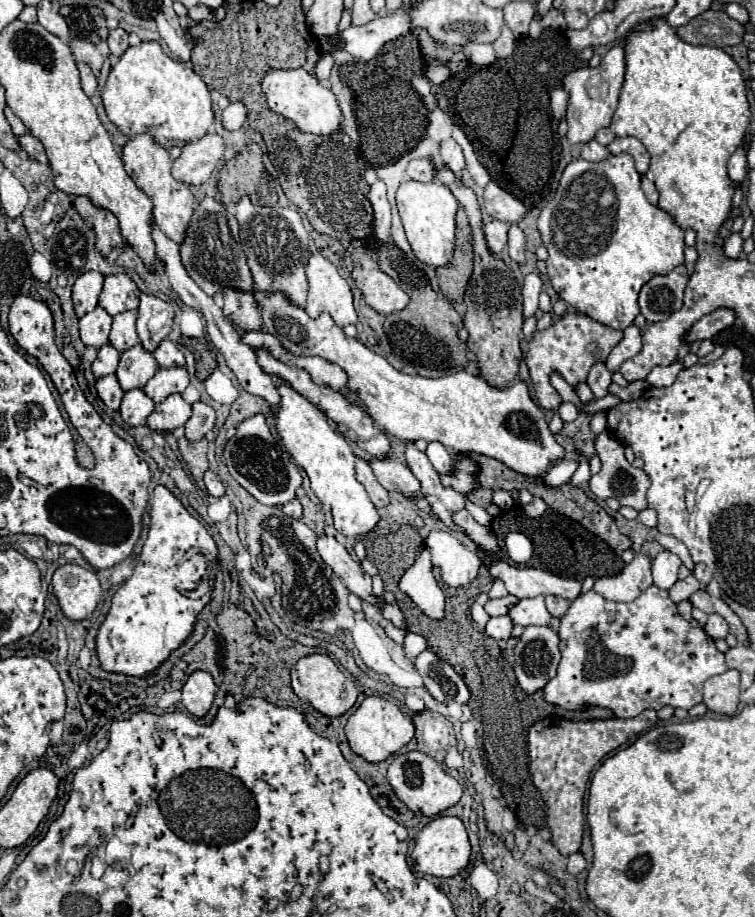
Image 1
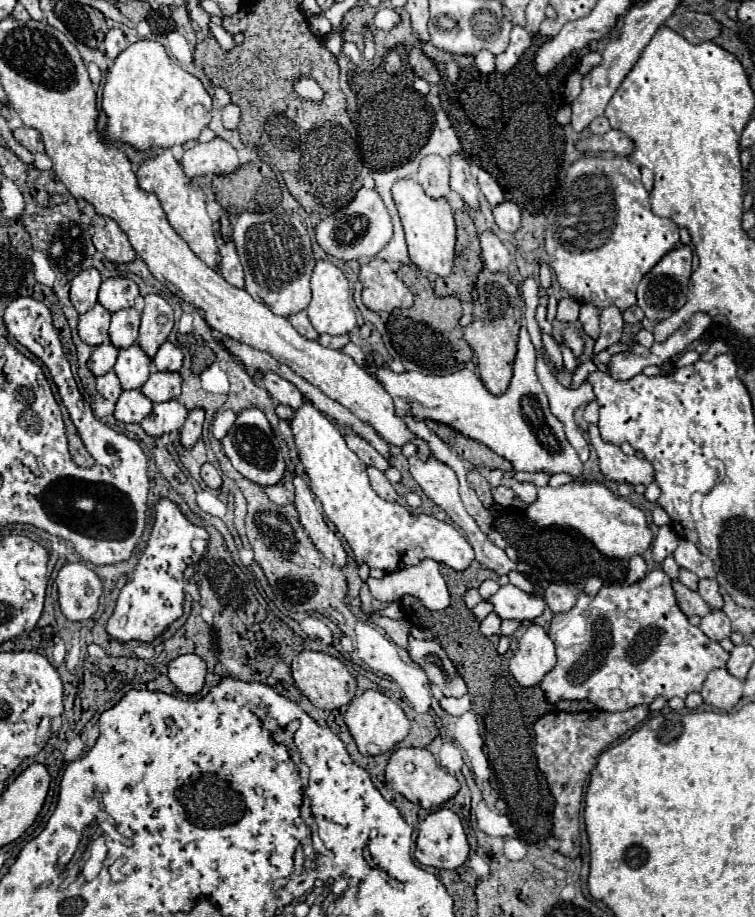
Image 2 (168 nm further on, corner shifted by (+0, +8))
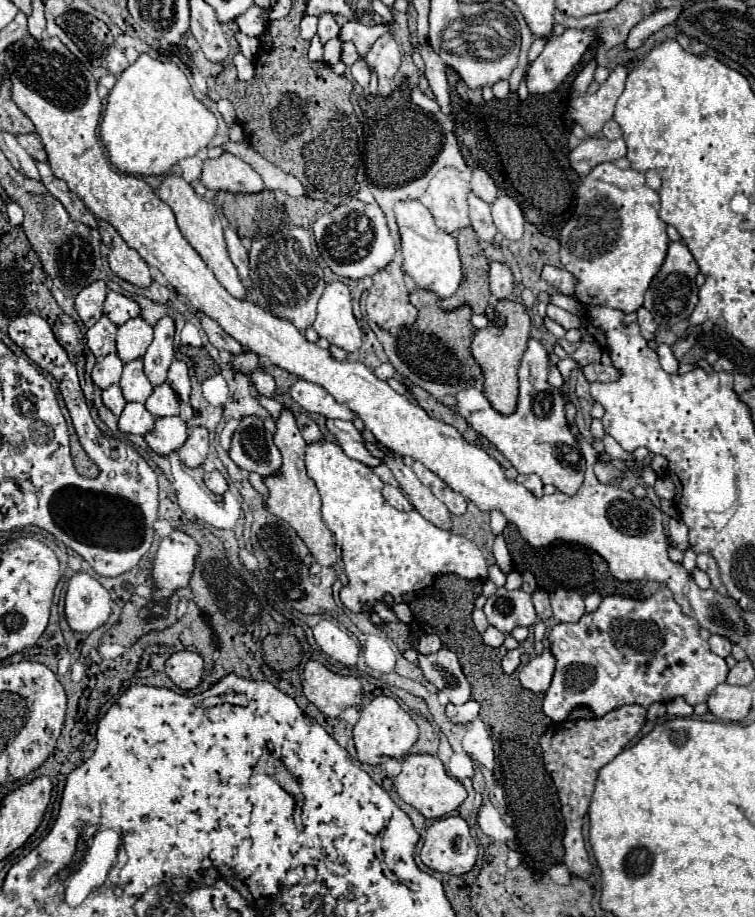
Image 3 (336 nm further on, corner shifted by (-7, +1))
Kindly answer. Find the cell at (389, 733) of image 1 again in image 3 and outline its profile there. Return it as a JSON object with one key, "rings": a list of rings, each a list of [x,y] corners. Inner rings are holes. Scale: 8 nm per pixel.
{"rings":[[[379,695],[361,709],[361,717],[359,717],[357,725],[353,727],[357,757],[361,763],[371,763],[371,765],[379,765],[389,757],[401,761],[405,755],[409,755],[411,747],[415,745],[417,733],[419,733],[419,729],[417,729],[415,721],[409,717],[409,713],[393,697]]]}

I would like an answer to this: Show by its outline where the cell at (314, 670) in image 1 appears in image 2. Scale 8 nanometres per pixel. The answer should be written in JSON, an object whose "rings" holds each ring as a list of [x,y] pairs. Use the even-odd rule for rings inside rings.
{"rings":[[[300,652],[294,660],[292,660],[292,674],[294,674],[294,682],[300,688],[300,692],[310,698],[310,702],[322,710],[334,710],[340,708],[344,704],[348,704],[354,694],[356,694],[356,678],[348,672],[348,668],[322,652]]]}

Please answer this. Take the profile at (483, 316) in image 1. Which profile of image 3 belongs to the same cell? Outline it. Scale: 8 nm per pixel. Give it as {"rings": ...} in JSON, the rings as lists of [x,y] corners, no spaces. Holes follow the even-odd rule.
{"rings":[[[499,299],[489,309],[489,325],[485,329],[479,329],[471,341],[471,353],[475,361],[481,367],[482,375],[485,377],[483,391],[493,405],[503,415],[509,415],[517,407],[517,367],[521,363],[521,357],[527,348],[527,342],[531,331],[531,320],[527,309],[511,299]]]}

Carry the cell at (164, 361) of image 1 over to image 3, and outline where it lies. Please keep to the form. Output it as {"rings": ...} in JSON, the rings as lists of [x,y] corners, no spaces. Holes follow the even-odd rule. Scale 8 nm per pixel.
{"rings":[[[173,359],[171,367],[169,367],[169,375],[167,375],[167,383],[177,391],[181,401],[189,399],[191,393],[191,385],[189,385],[189,373],[187,373],[187,363],[181,359]]]}

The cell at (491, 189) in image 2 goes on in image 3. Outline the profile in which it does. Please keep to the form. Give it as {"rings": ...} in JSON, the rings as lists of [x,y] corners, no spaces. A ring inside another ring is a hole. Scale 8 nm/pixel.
{"rings":[[[475,169],[473,171],[473,179],[471,179],[471,189],[475,195],[479,195],[483,201],[493,203],[499,197],[497,185],[493,183],[493,179],[483,171],[483,169]]]}

